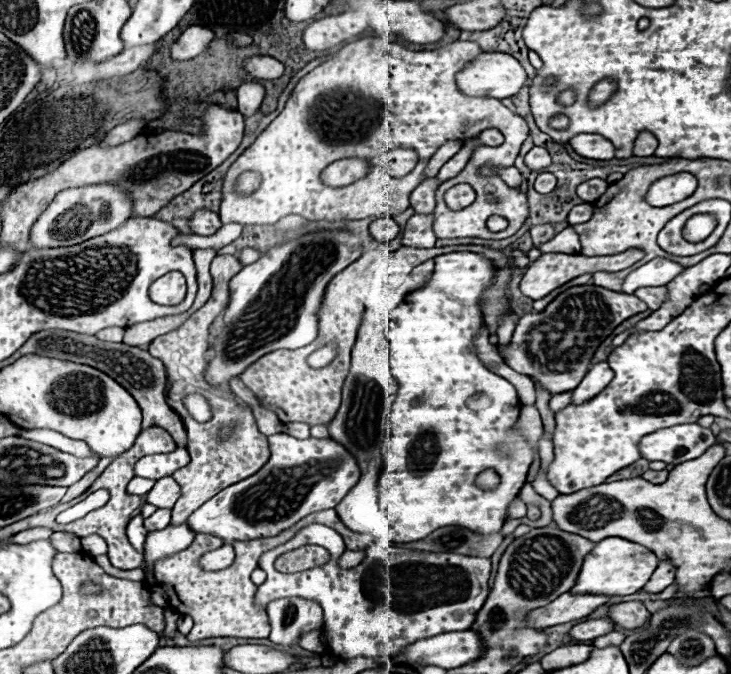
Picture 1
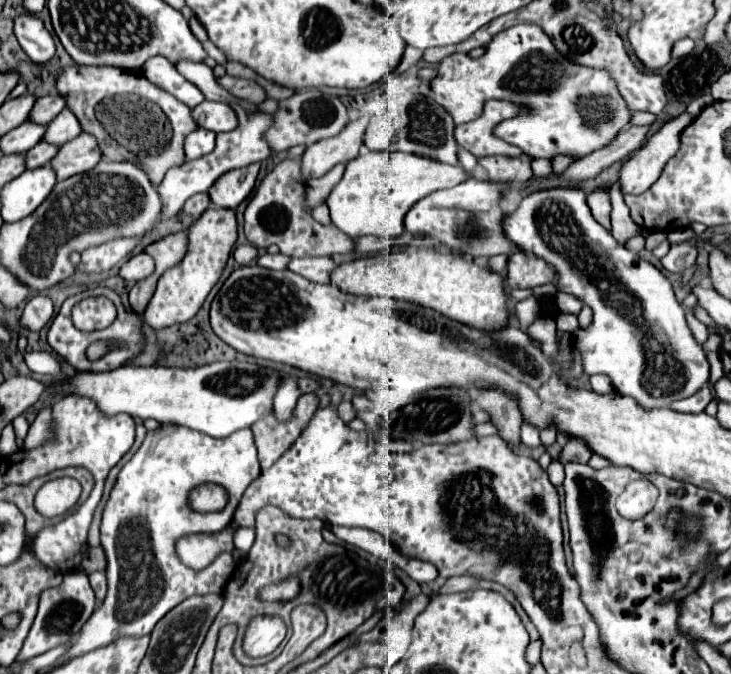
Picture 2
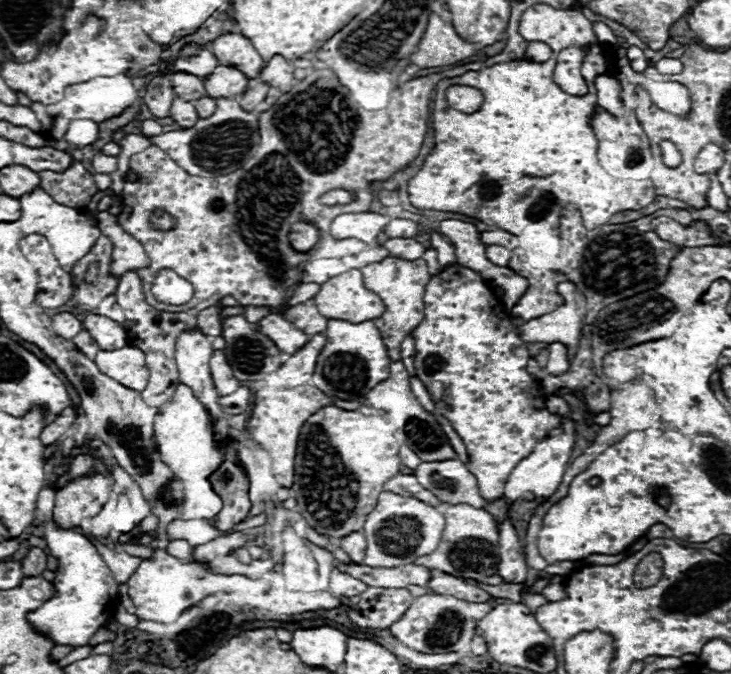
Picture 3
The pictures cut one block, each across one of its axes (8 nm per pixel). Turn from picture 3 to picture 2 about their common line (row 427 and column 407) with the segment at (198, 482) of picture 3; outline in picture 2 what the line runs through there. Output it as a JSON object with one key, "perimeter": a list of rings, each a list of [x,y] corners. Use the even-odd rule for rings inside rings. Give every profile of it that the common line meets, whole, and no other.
{"perimeter":[[[368,152],[366,156],[358,156],[356,160],[348,162],[342,180],[334,186],[334,190],[326,198],[326,204],[330,208],[332,222],[344,234],[348,234],[352,238],[360,238],[360,236],[366,236],[366,234],[374,234],[374,236],[392,240],[392,238],[396,238],[396,236],[402,234],[402,230],[404,230],[404,216],[412,208],[412,204],[416,204],[420,198],[424,198],[424,196],[428,196],[428,194],[432,194],[436,190],[452,188],[452,186],[468,180],[470,176],[472,174],[466,172],[462,166],[450,166],[450,164],[436,162],[436,160],[430,160],[430,158],[422,158],[422,156],[416,156],[416,154]]]}

